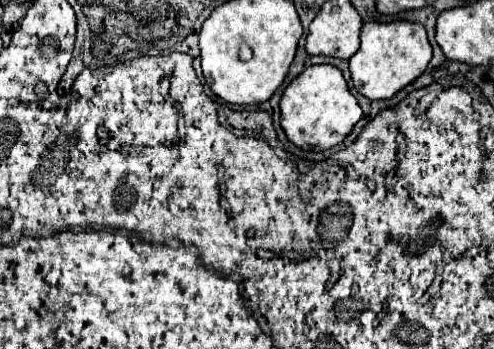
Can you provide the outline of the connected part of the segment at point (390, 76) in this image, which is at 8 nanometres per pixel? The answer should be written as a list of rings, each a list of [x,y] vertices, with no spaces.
[[[391,21],[365,23],[361,27],[361,49],[349,59],[355,89],[367,99],[391,99],[397,91],[413,83],[431,61],[431,45],[421,23]]]

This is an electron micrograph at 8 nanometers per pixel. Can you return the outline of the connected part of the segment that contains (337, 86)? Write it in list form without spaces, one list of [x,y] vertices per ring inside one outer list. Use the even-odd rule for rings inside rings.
[[[311,65],[289,83],[281,97],[281,127],[287,139],[301,149],[331,149],[341,143],[363,117],[357,99],[351,95],[343,73],[333,65]]]

